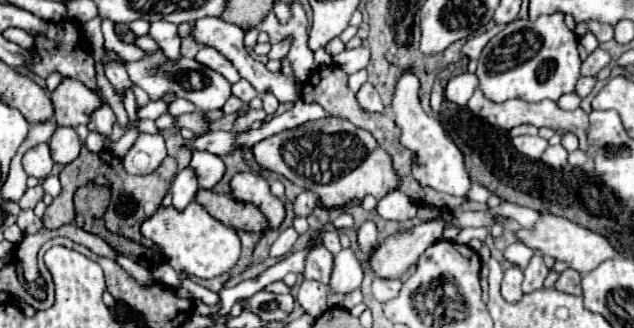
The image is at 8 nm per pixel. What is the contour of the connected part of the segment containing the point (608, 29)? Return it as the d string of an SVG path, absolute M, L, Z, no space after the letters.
M589 21L589 23L579 23L575 27L575 33L581 35L581 33L593 33L597 37L597 41L611 41L613 39L613 27L611 25L605 25L605 23L599 23L599 21Z

